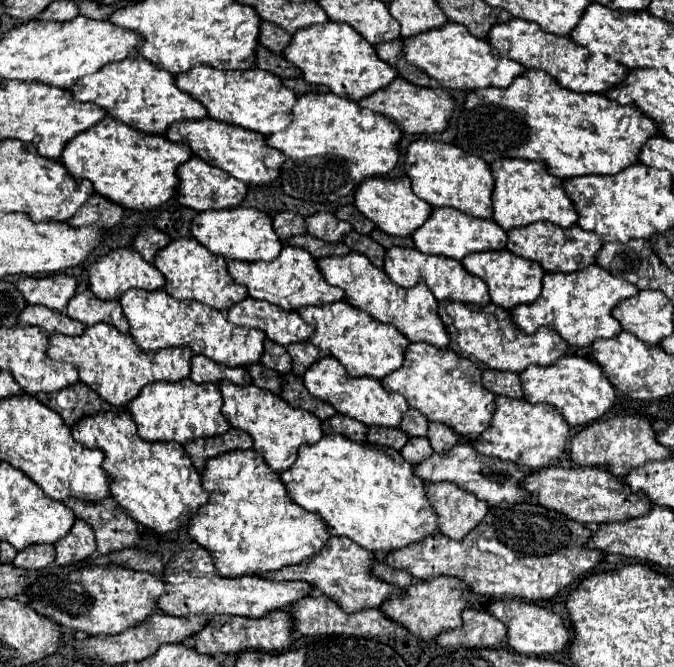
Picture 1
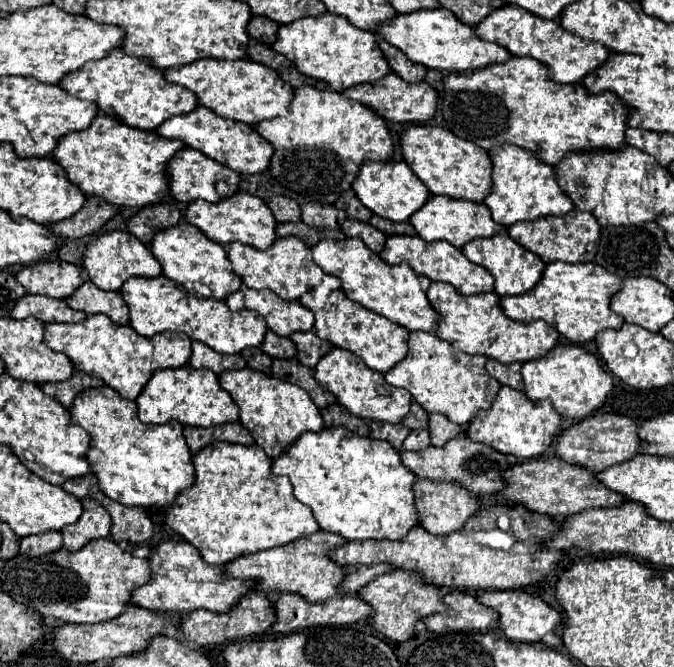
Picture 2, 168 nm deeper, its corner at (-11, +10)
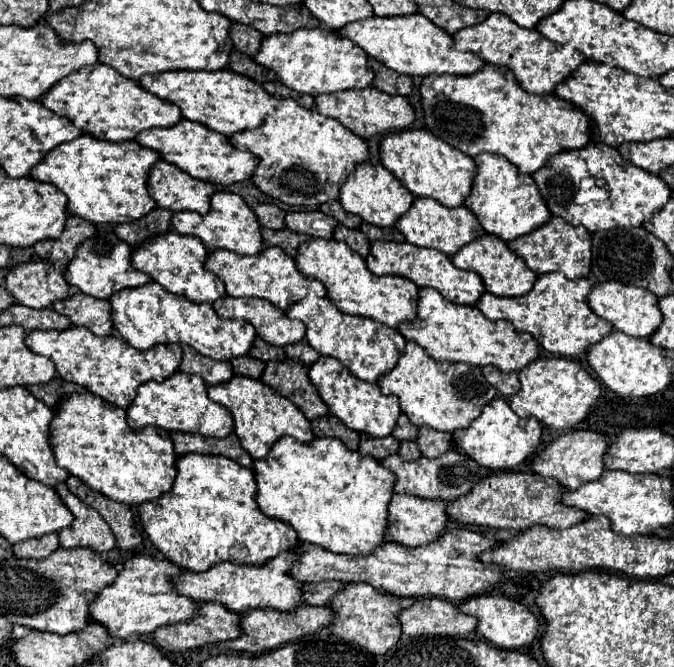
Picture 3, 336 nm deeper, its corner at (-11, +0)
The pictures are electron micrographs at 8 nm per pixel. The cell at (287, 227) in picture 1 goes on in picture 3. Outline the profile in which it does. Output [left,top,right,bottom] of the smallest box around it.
[254,204,284,230]

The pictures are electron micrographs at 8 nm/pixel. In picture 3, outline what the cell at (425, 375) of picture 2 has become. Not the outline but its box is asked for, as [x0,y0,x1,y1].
[376,342,496,432]

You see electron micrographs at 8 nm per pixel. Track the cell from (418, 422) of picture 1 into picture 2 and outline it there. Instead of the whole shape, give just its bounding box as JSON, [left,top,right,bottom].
[402,402,428,430]

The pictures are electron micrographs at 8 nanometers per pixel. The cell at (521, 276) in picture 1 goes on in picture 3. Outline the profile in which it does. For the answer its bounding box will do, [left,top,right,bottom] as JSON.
[452,234,538,296]

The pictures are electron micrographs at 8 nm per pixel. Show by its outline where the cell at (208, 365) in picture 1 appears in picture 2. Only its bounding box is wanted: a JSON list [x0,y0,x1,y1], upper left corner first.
[190,342,224,374]

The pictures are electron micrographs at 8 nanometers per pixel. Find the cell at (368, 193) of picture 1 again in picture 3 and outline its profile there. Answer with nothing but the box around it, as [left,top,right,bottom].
[338,162,414,228]

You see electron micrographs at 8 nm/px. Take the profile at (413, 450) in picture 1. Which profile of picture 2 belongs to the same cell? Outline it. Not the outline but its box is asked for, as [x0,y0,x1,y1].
[404,430,430,450]

